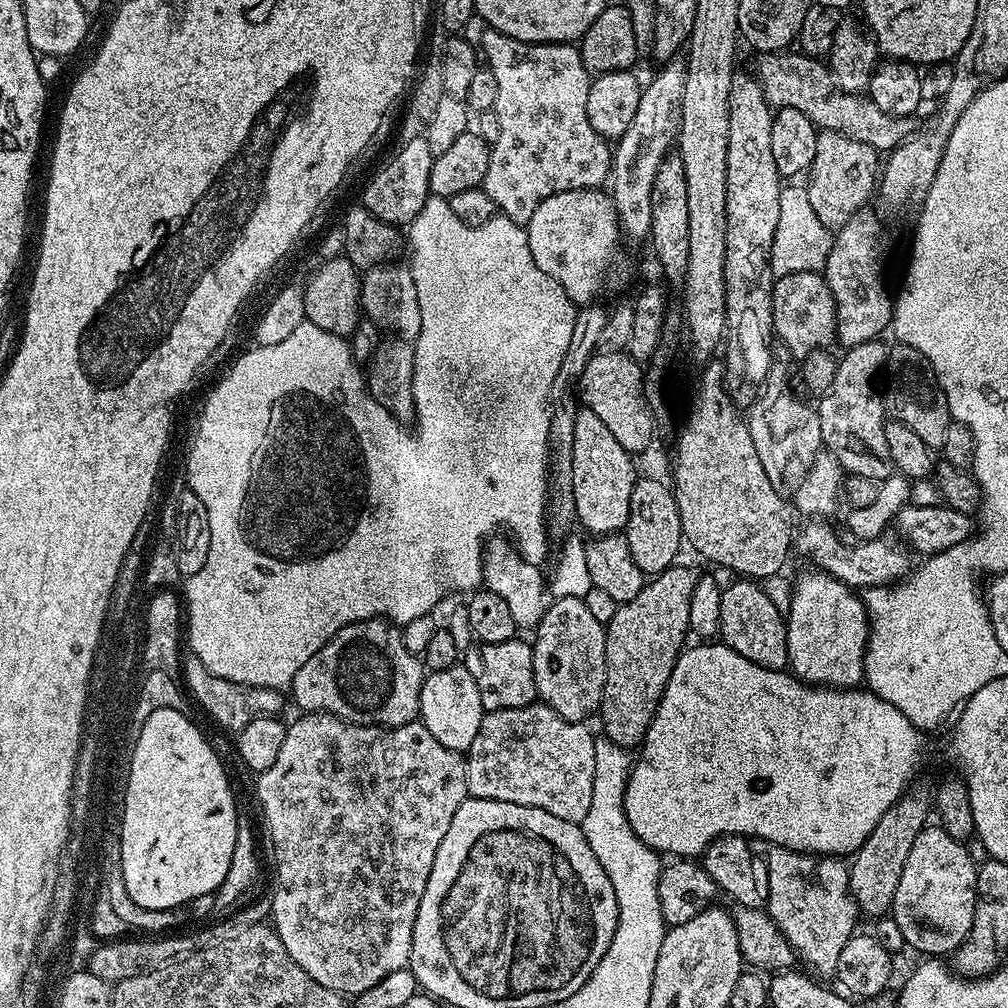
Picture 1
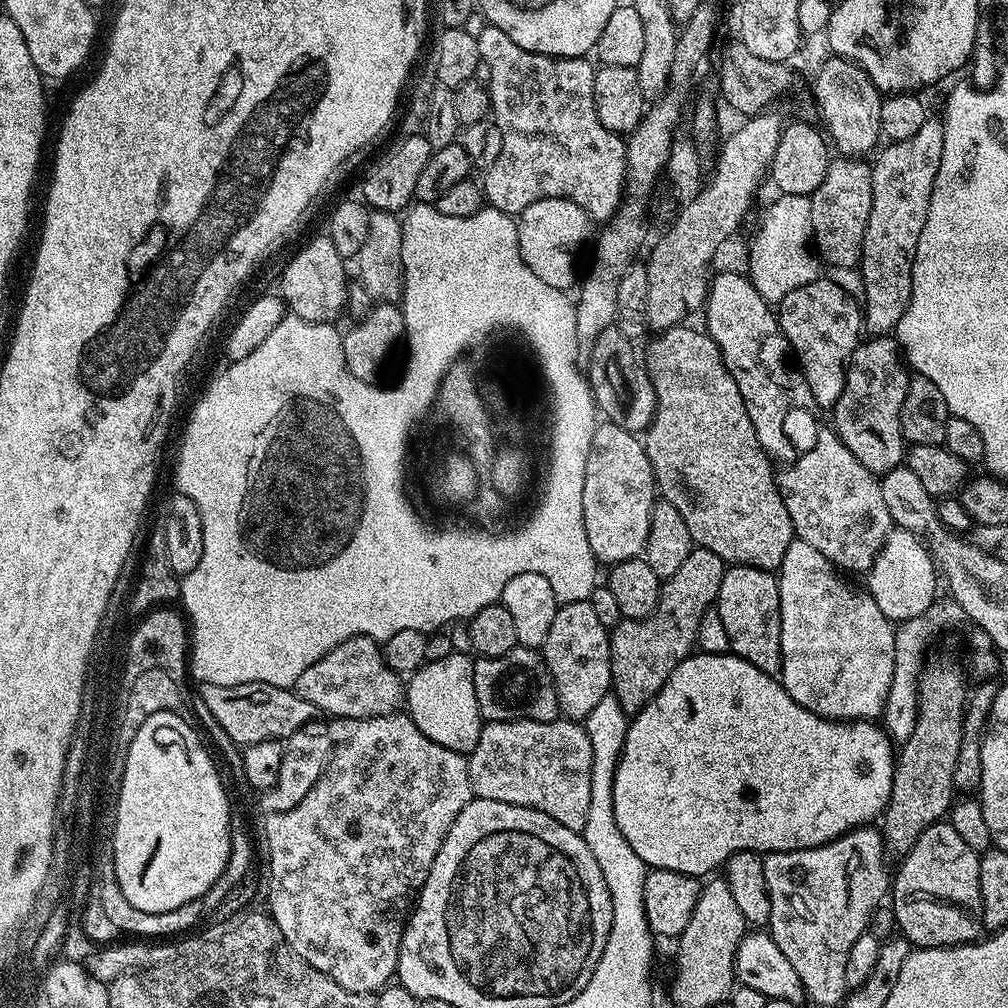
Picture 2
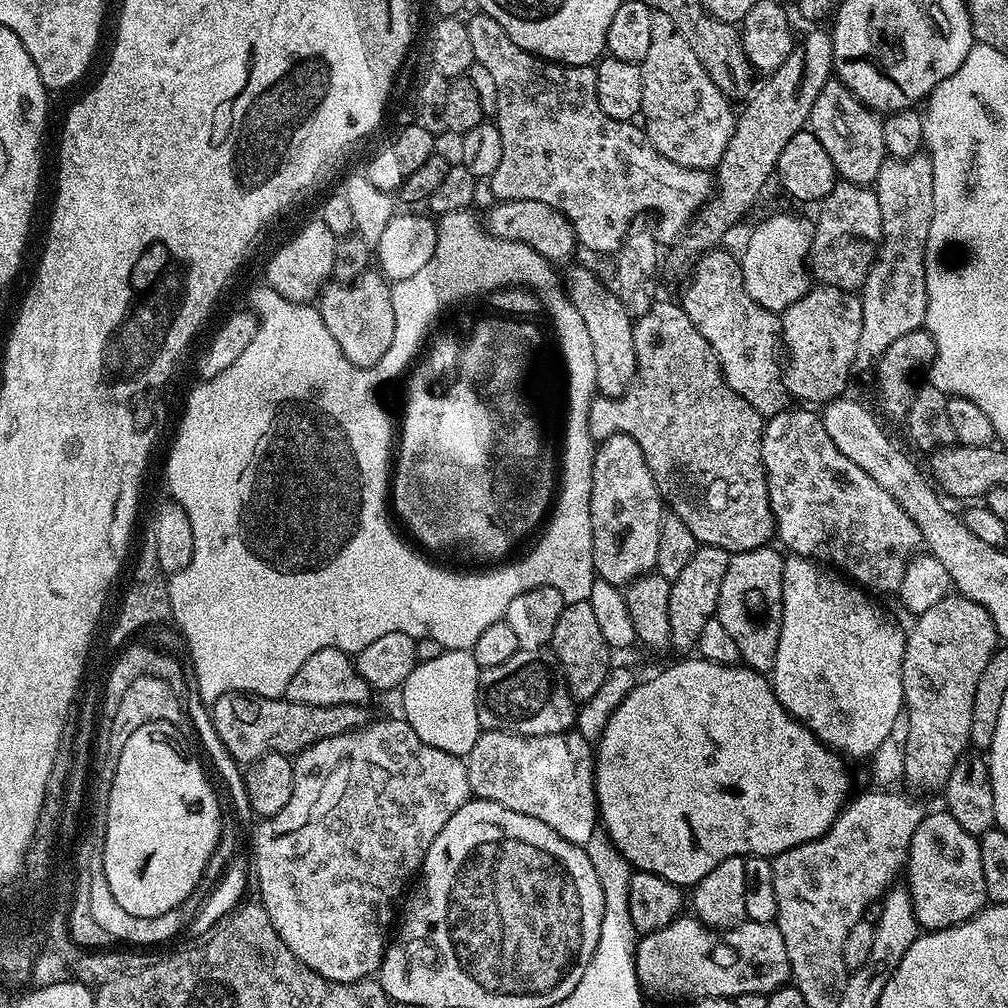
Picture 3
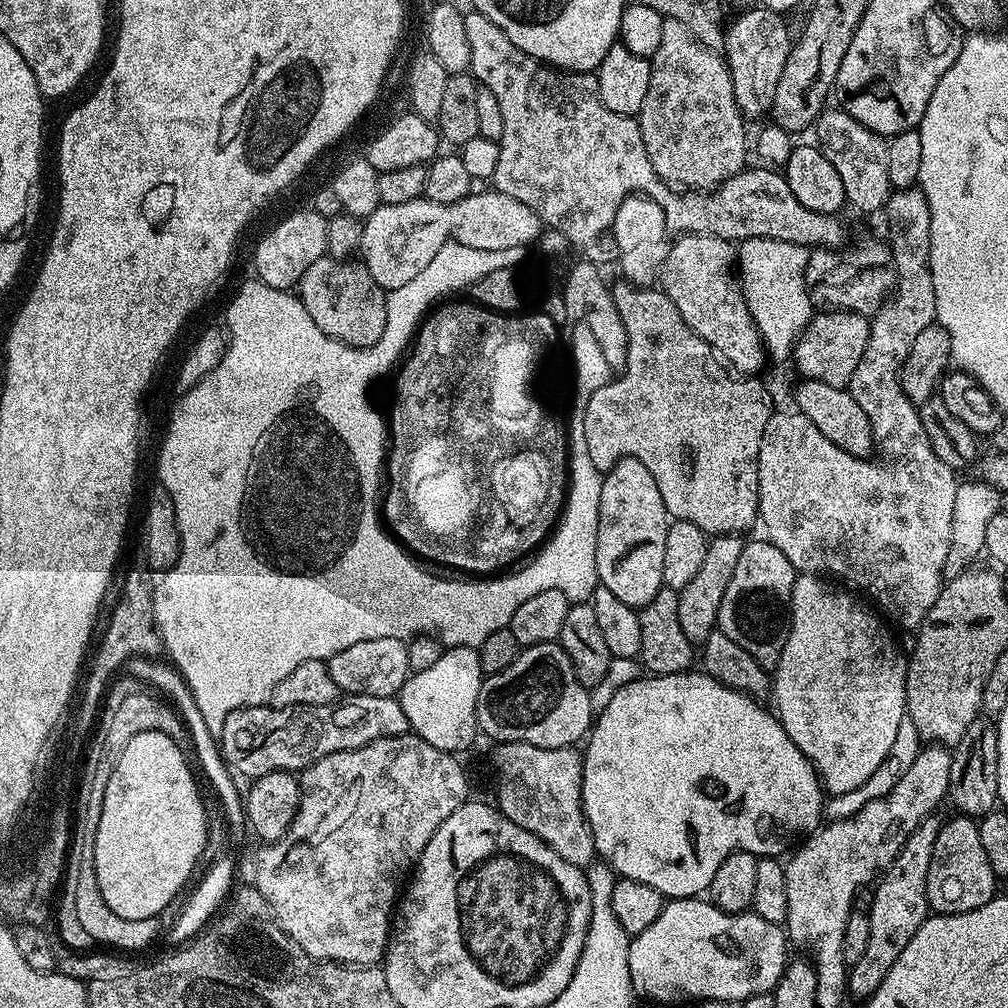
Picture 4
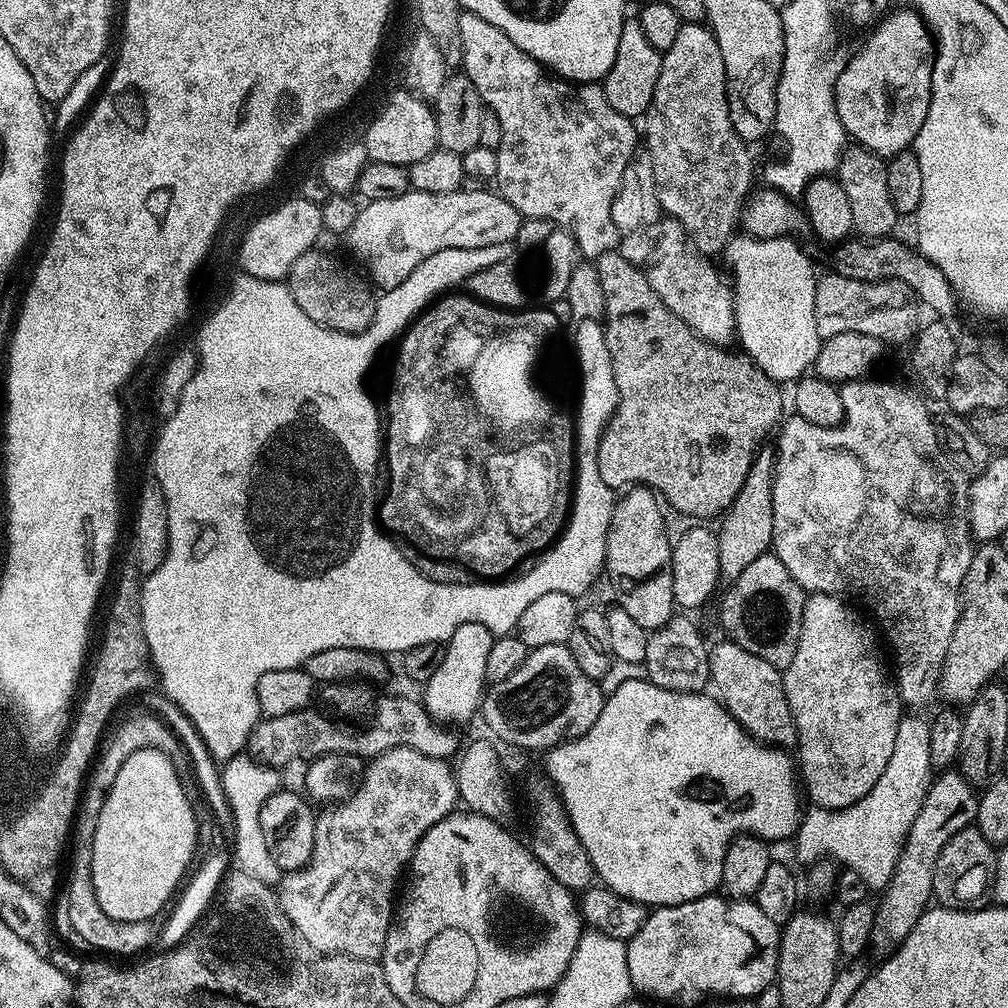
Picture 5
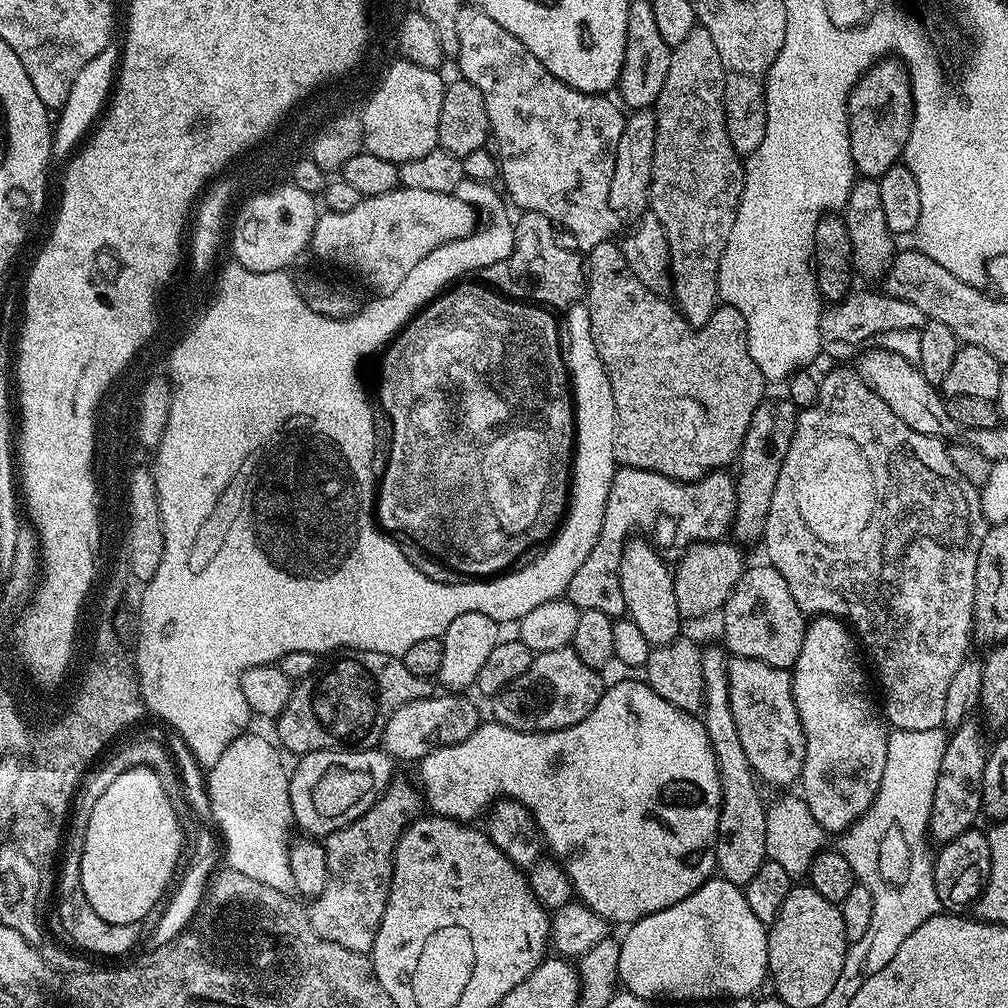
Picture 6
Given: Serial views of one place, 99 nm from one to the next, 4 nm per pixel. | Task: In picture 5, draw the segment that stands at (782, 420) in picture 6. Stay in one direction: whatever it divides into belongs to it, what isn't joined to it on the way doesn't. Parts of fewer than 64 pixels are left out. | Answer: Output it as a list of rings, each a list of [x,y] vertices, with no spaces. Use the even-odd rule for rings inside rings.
[[[761,447],[752,459],[746,480],[719,521],[720,528],[716,532],[718,542],[718,566],[721,577],[731,582],[754,562],[754,558],[765,555],[772,547],[772,531],[774,530],[774,510],[772,509],[772,486],[774,470],[776,469],[776,454],[771,447]]]

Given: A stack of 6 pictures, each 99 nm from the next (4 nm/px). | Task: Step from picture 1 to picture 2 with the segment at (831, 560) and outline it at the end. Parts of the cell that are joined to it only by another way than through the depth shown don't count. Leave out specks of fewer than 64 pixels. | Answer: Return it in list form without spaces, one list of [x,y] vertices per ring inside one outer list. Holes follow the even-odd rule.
[[[893,527],[888,533],[866,579],[868,579],[866,591],[872,595],[874,602],[878,602],[878,610],[882,610],[882,614],[886,614],[886,618],[893,622],[903,622],[923,616],[938,600],[936,561],[933,560],[923,539],[905,528]]]

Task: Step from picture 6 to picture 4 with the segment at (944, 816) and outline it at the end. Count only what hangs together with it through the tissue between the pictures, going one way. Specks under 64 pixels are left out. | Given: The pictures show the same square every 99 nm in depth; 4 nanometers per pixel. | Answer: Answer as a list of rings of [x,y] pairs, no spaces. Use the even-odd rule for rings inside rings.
[[[931,816],[923,820],[910,838],[903,844],[891,866],[883,871],[874,888],[874,906],[867,912],[870,922],[870,942],[858,958],[848,969],[847,991],[857,1002],[863,1002],[882,986],[882,978],[890,974],[890,966],[898,962],[898,954],[910,946],[910,938],[918,934],[930,915],[928,895],[926,894],[926,877],[929,874],[930,858],[933,856],[933,844],[937,840],[941,821]]]

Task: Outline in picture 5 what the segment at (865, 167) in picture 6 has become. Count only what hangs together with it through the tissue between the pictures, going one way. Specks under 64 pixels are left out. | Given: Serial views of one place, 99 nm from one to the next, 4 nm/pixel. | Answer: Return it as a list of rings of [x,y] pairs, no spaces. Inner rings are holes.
[[[889,11],[883,17],[885,20],[869,34],[868,41],[852,57],[847,57],[840,77],[836,80],[836,109],[847,135],[851,139],[853,136],[856,139],[853,141],[859,147],[885,158],[909,151],[915,145],[918,130],[922,130],[922,122],[926,122],[932,97],[934,37],[928,25],[920,19],[919,12],[907,11]]]

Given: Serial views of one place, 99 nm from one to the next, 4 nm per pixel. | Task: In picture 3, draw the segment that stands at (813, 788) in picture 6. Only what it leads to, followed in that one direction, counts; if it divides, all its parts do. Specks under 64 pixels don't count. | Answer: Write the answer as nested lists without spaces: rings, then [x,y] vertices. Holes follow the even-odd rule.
[[[795,554],[789,555],[784,561],[784,569],[782,570],[782,634],[778,638],[778,654],[774,658],[774,666],[772,667],[770,673],[770,683],[774,694],[778,698],[778,702],[782,702],[782,706],[794,717],[795,720],[799,720],[800,723],[804,724],[808,729],[811,730],[822,741],[827,748],[832,749],[833,752],[839,754],[841,757],[849,758],[848,756],[853,756],[854,759],[860,760],[863,758],[871,757],[872,753],[878,750],[878,746],[882,746],[884,739],[890,735],[890,729],[893,728],[894,722],[899,718],[904,712],[904,687],[902,686],[902,658],[904,657],[904,641],[906,639],[905,629],[899,628],[874,601],[871,600],[873,597],[869,595],[867,591],[861,590],[855,583],[849,582],[847,579],[841,578],[839,575],[831,576],[828,572],[823,572],[819,568],[817,561],[815,559],[809,558],[807,556],[797,556]]]

